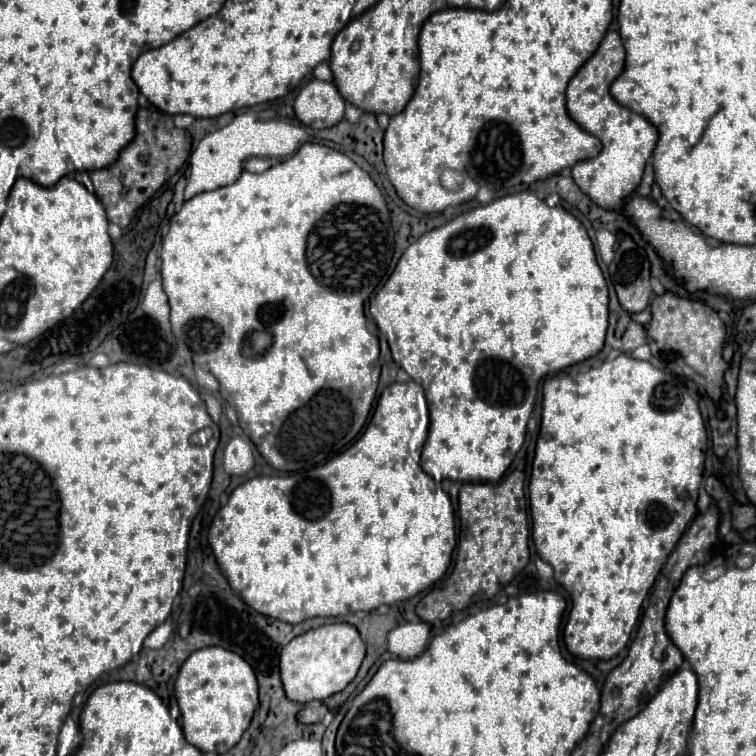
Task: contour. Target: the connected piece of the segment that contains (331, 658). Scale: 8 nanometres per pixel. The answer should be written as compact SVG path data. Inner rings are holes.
M346 622L324 624L296 636L280 652L280 676L286 696L302 704L310 700L326 700L354 680L364 654L366 644L362 642L358 630Z

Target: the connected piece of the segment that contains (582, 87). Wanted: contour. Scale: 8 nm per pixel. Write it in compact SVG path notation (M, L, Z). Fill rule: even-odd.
M614 30L606 32L594 56L580 66L566 90L566 108L570 118L602 142L602 152L590 160L578 162L572 168L572 178L584 194L608 210L620 210L626 196L636 192L642 180L644 164L652 156L652 150L658 142L658 130L644 116L620 106L608 92L612 80L616 80L616 76L620 76L624 70L624 56L626 52L620 34Z

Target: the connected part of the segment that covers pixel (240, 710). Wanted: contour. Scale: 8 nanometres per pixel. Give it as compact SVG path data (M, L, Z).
M208 646L190 654L174 682L174 692L184 736L200 752L224 754L236 746L258 706L258 684L250 664L220 646Z

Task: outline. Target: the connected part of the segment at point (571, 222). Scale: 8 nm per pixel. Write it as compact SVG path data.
M518 192L504 198L495 198L486 206L478 206L472 212L460 214L452 222L426 232L414 244L410 244L408 250L402 254L396 270L384 284L384 288L370 299L369 313L379 331L386 336L392 358L410 374L414 382L422 384L424 388L424 396L428 400L428 410L430 410L430 434L422 448L420 464L422 470L430 474L436 483L445 478L460 480L460 482L469 480L499 482L507 473L520 446L524 444L526 422L532 414L538 380L544 378L546 374L564 370L576 362L596 356L604 346L604 336L608 328L608 286L596 262L594 246L590 242L586 228L562 206L550 208L560 204L560 201L557 194L550 196L544 202L532 192Z

